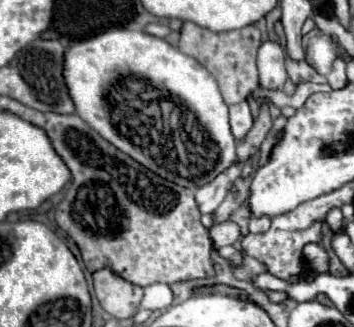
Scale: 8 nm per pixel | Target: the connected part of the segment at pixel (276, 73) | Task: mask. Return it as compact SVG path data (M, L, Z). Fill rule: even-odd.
M265 41L257 53L259 81L267 89L281 89L287 81L285 51L277 41Z

